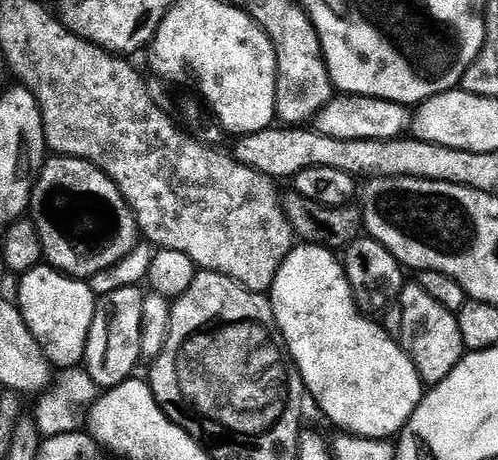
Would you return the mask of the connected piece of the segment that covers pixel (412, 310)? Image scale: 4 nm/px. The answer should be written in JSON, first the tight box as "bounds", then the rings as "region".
{"bounds":[397,284,467,387],"region":[[[415,284],[403,285],[397,305],[402,306],[402,350],[412,360],[416,372],[427,387],[439,386],[453,370],[458,369],[460,360],[467,353],[460,336],[457,313],[444,308],[428,292]]]}

